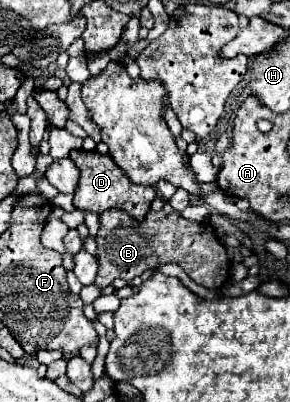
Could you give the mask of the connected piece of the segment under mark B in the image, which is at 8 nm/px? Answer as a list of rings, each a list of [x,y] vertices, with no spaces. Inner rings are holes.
[[[107,210],[99,218],[101,228],[95,238],[99,248],[99,274],[95,278],[95,284],[101,288],[109,286],[117,278],[131,282],[145,270],[159,268],[167,262],[179,264],[191,280],[205,288],[223,288],[229,282],[227,250],[209,222],[191,222],[185,220],[179,212],[167,214],[165,210],[149,210],[143,220],[135,220],[123,210]]]

